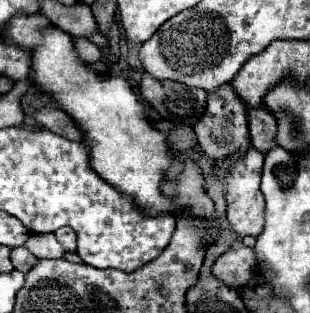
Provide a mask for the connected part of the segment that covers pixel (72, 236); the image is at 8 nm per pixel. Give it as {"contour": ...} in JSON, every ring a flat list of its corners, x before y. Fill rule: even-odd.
{"contour":[[60,227,54,231,56,239,60,241,60,245,68,251,76,251,76,233,72,231,72,227]]}

